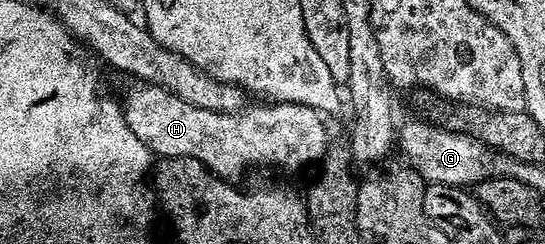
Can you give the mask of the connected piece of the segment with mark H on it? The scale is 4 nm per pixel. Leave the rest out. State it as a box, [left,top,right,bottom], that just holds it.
[121,82,329,178]

